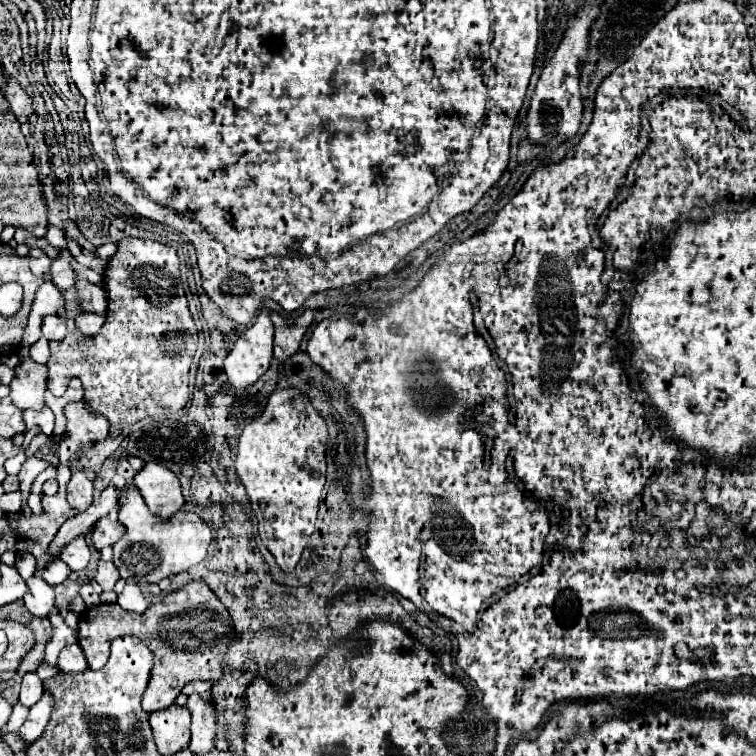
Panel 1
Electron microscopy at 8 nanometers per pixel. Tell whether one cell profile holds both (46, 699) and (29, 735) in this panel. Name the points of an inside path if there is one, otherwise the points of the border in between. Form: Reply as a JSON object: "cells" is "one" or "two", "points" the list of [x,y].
{"cells":"one","points":[[42,718]]}

